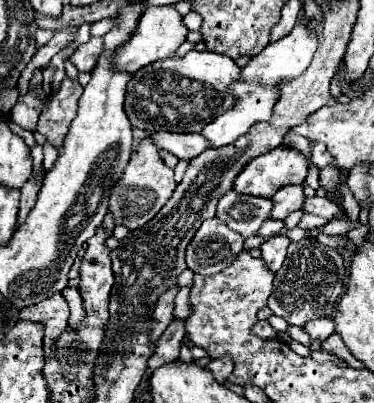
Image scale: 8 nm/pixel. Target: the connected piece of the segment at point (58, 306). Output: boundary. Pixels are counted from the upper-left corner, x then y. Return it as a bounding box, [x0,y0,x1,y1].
[19,293,69,357]

